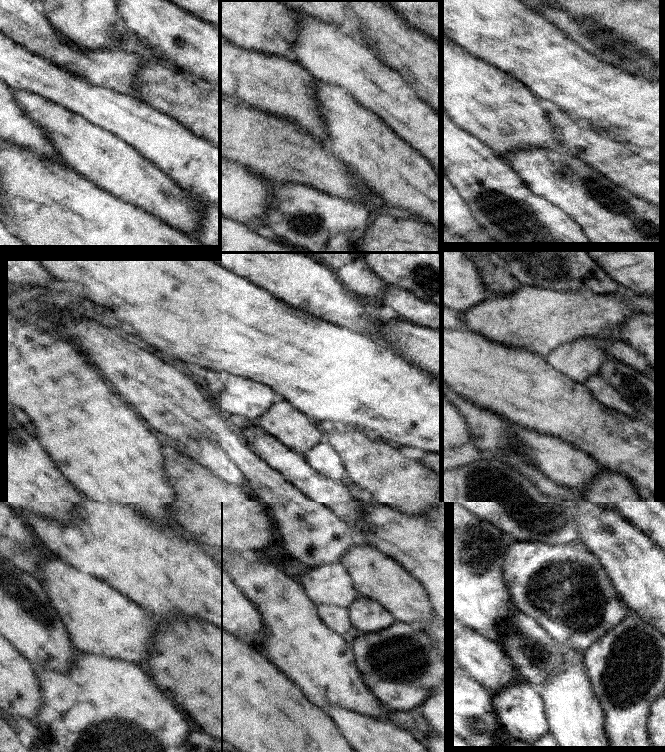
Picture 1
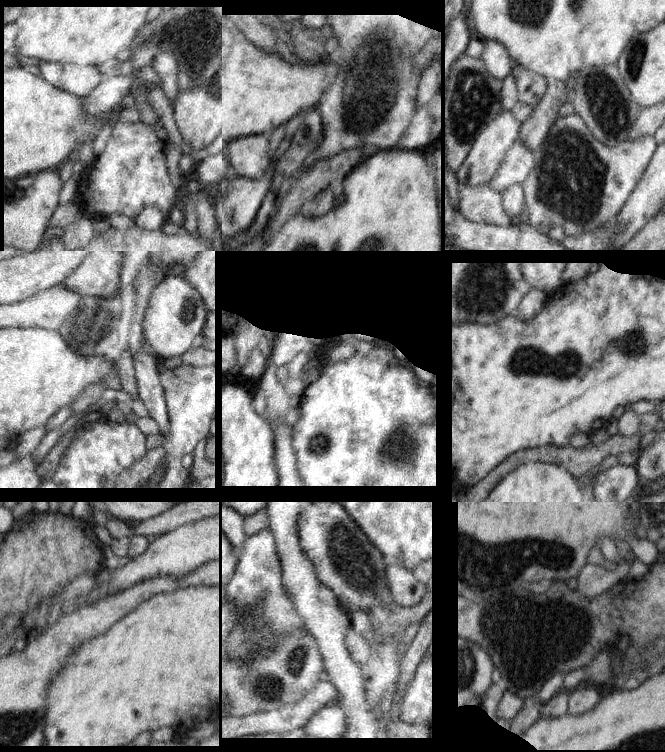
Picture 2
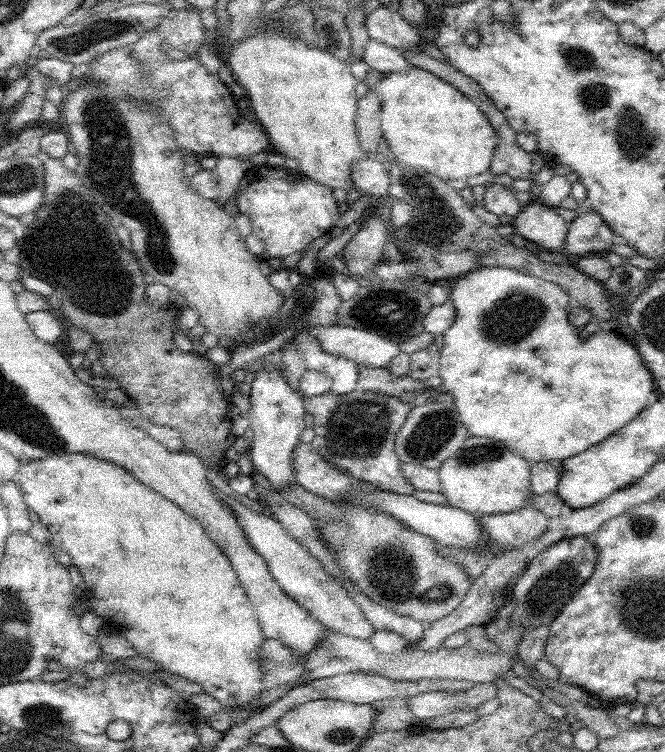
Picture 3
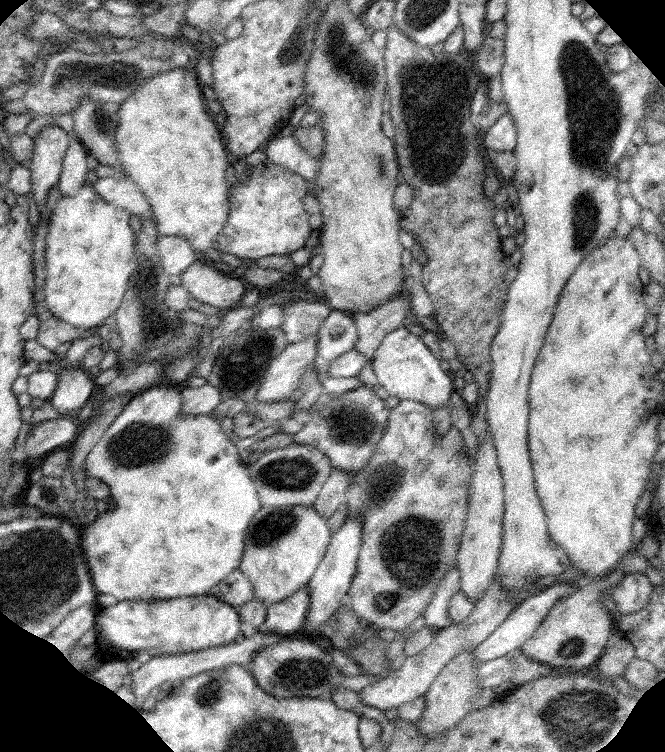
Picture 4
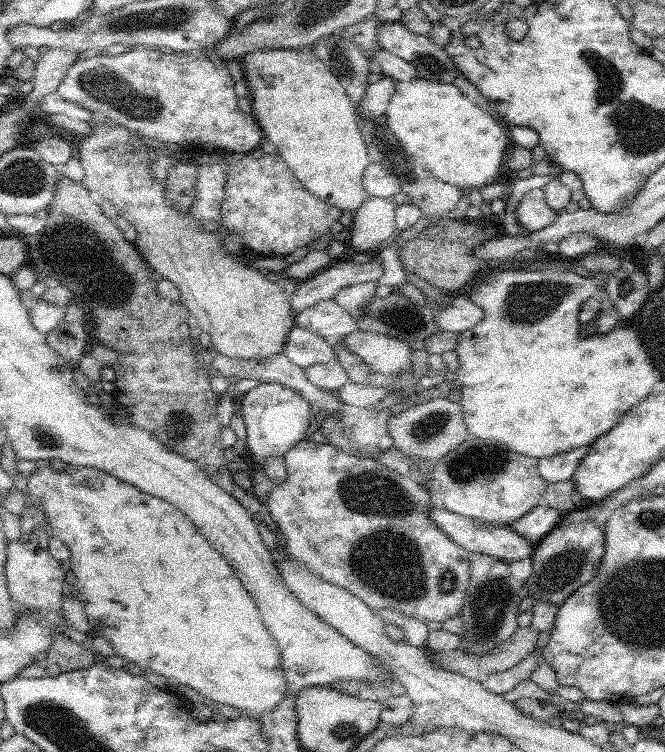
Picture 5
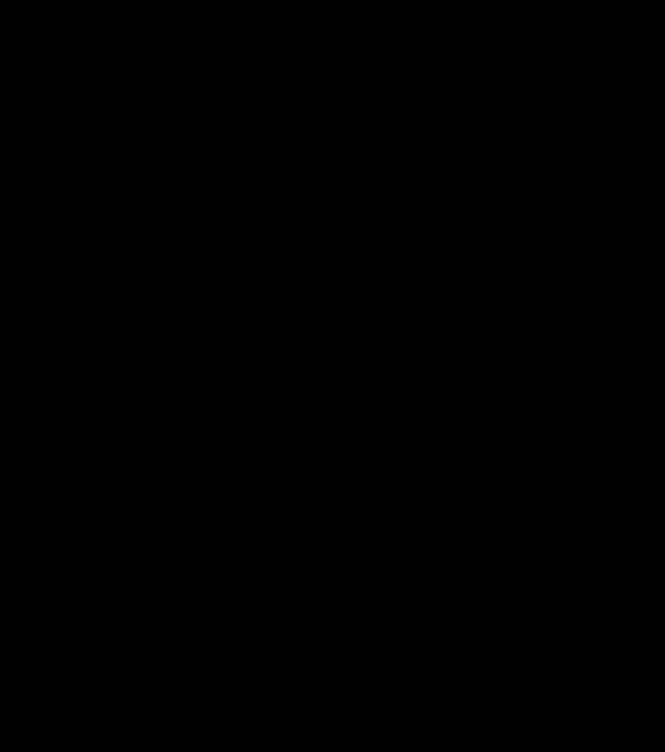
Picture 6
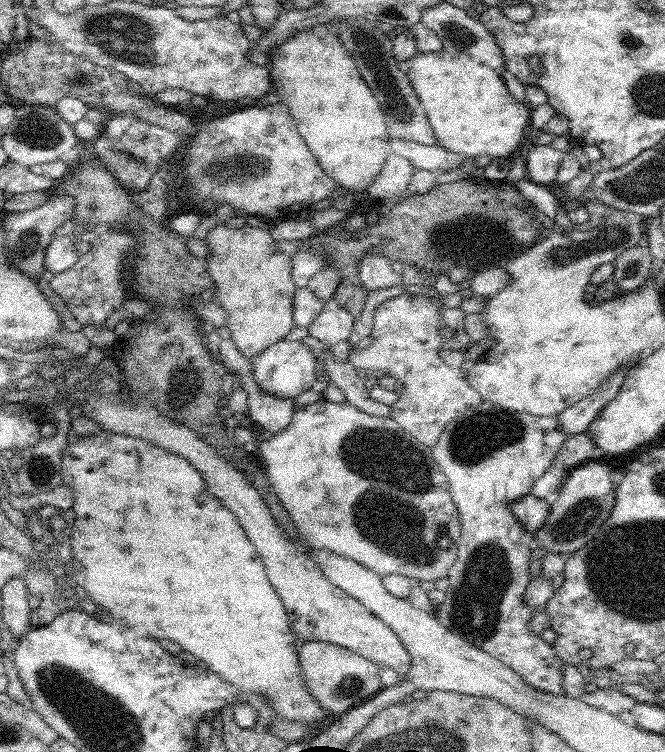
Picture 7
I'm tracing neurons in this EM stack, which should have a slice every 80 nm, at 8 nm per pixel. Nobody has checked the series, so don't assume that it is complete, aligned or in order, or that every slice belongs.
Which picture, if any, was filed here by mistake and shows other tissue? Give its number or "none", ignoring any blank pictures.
1

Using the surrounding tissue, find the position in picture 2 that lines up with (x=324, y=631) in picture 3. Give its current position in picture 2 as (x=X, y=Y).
(x=79, y=276)

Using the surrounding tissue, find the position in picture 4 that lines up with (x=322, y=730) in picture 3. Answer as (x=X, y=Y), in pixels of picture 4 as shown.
(x=583, y=632)

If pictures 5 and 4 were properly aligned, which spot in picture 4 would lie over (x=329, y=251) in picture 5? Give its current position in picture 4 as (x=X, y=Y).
(x=259, y=276)

